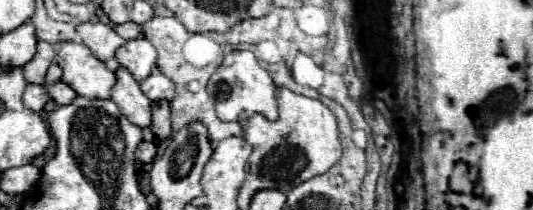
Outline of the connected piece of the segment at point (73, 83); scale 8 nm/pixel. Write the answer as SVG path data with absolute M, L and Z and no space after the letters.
M61 42L57 64L63 70L61 80L85 98L109 98L115 86L115 74L105 68L85 44Z

